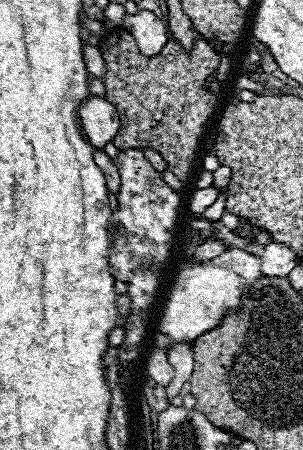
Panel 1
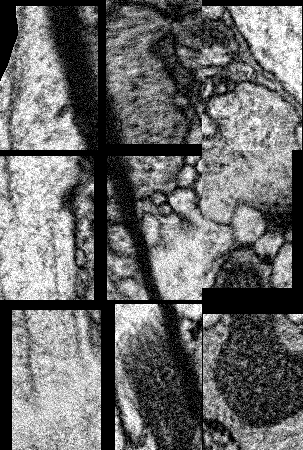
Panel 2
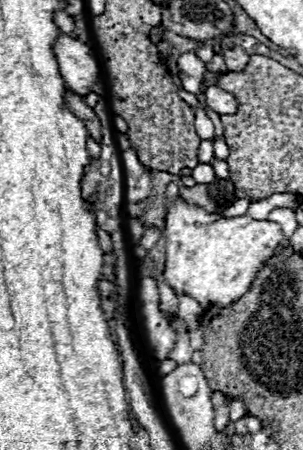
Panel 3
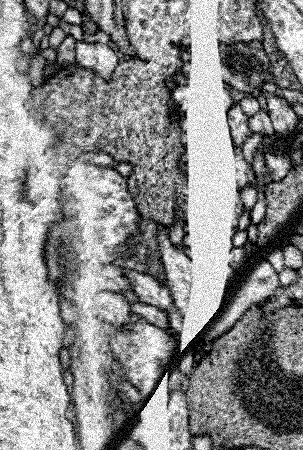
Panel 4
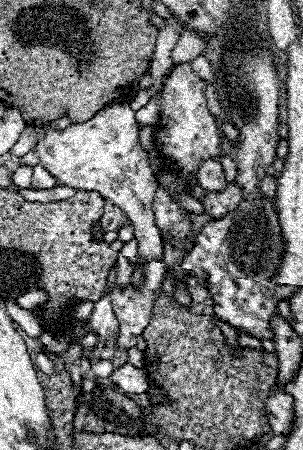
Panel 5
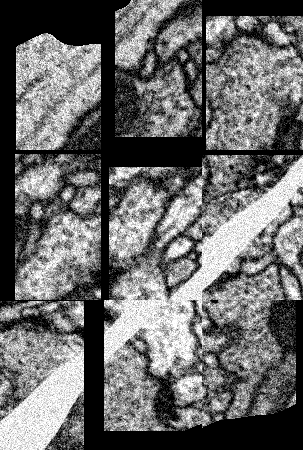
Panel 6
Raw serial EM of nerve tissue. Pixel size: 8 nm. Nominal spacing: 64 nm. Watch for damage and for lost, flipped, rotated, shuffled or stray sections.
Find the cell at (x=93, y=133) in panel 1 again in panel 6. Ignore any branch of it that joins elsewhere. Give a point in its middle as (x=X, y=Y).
(x=215, y=31)

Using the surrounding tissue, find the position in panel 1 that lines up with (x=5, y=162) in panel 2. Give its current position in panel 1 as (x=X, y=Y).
(x=38, y=188)

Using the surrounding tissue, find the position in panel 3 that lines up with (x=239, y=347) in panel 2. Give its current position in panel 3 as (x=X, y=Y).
(x=264, y=315)

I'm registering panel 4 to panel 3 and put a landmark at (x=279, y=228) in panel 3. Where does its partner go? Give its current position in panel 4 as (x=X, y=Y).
(x=267, y=269)

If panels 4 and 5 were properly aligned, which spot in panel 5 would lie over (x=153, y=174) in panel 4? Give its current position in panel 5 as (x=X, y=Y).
(x=178, y=309)

